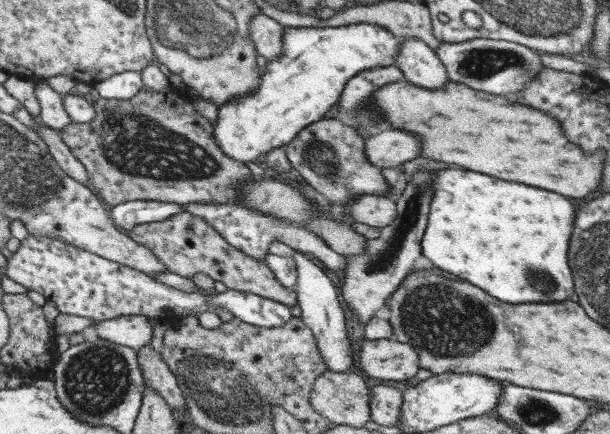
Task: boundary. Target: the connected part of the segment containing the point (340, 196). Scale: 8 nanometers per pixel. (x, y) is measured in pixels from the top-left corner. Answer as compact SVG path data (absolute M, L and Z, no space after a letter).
M324 118L303 129L286 146L286 153L303 179L332 204L341 207L360 194L396 197L383 176L383 168L370 163L365 154L365 140L356 128L334 118Z

